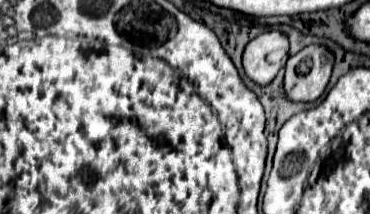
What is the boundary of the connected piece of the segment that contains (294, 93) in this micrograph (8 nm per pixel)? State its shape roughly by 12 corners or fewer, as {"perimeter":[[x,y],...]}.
{"perimeter":[[310,44],[286,62],[290,100],[314,102],[328,86],[334,54]]}

